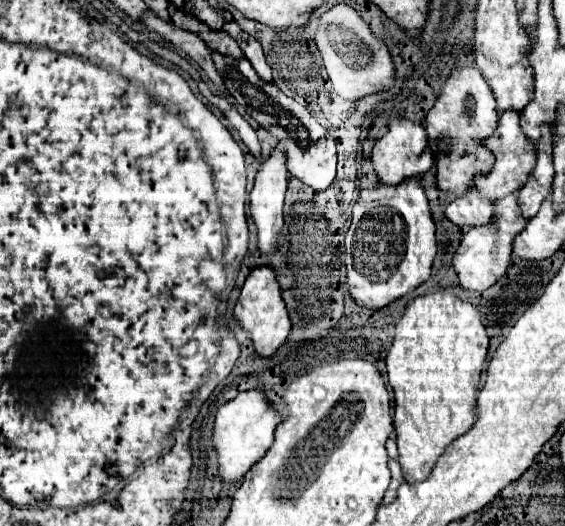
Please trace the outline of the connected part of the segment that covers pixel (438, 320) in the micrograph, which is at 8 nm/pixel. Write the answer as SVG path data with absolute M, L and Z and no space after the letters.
M441 286L435 292L417 296L407 302L403 316L395 324L395 338L387 352L387 376L395 392L395 432L399 446L399 464L407 482L425 480L437 458L461 434L465 434L477 418L475 400L483 360L487 356L489 336L481 322L479 308L455 294L455 286Z

